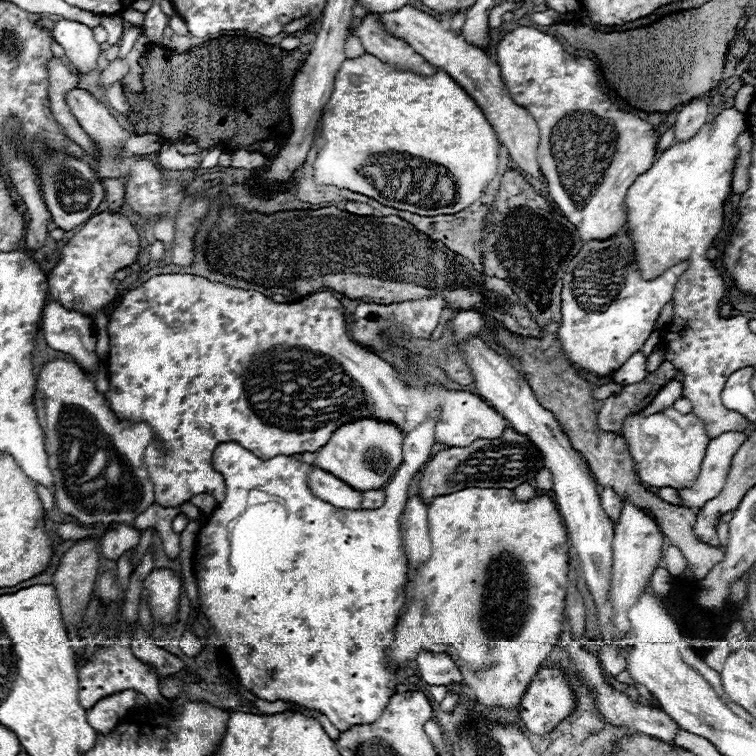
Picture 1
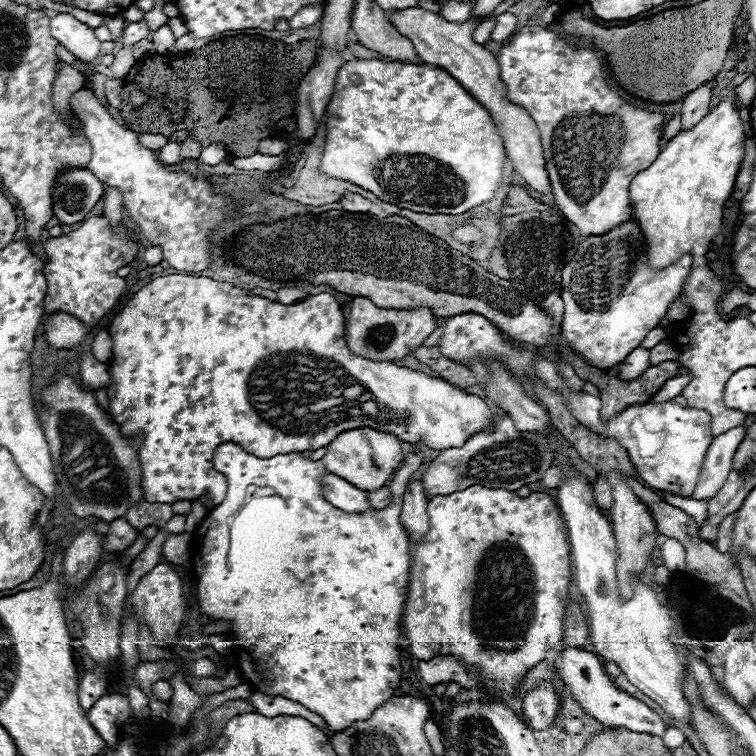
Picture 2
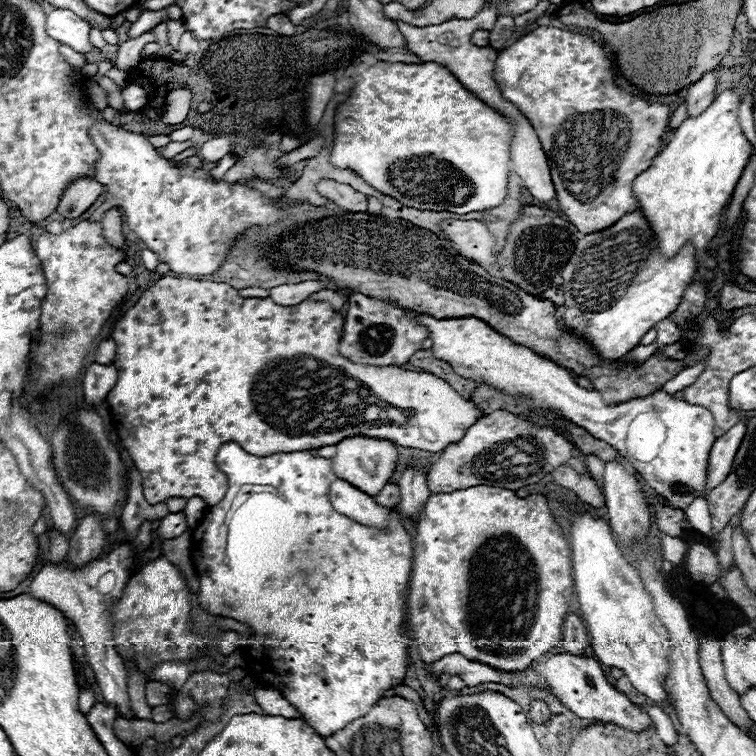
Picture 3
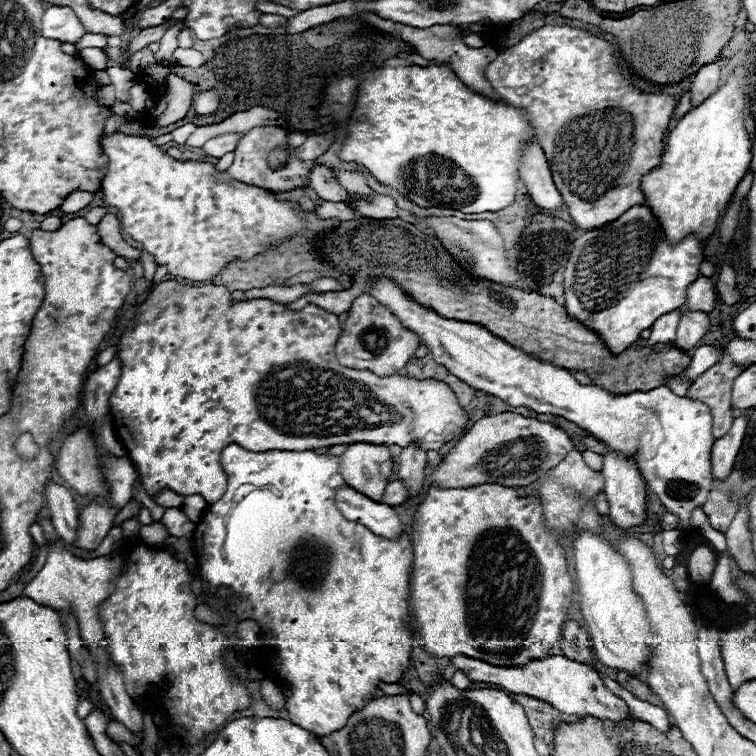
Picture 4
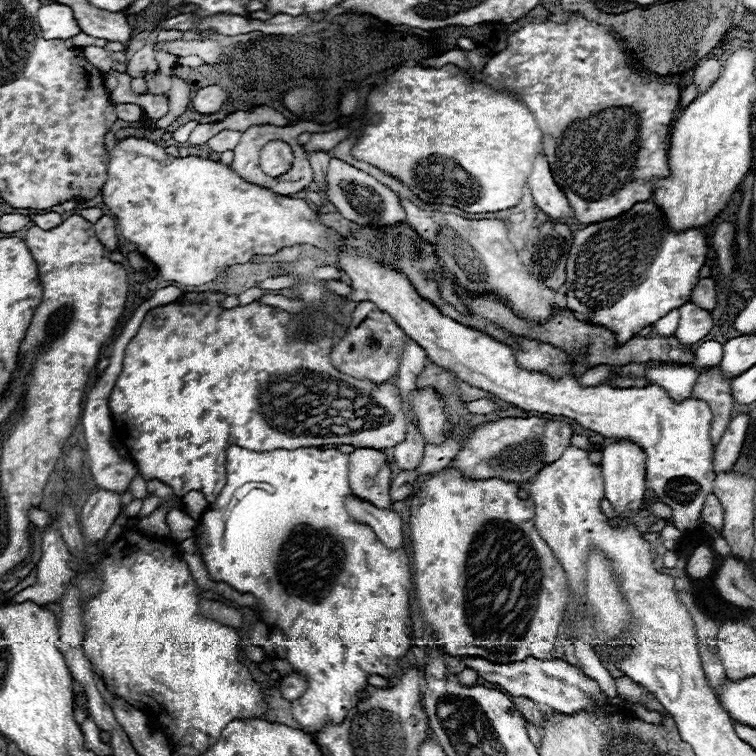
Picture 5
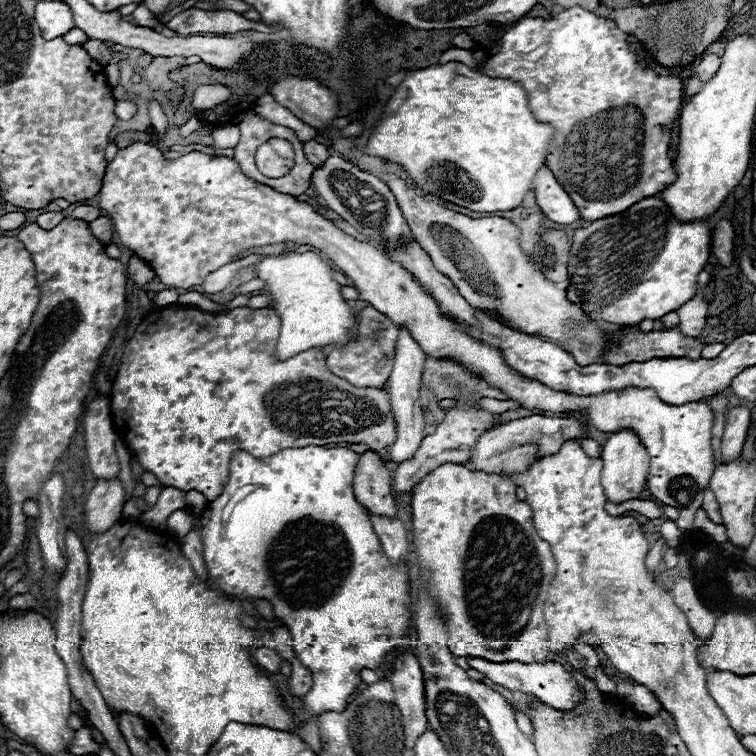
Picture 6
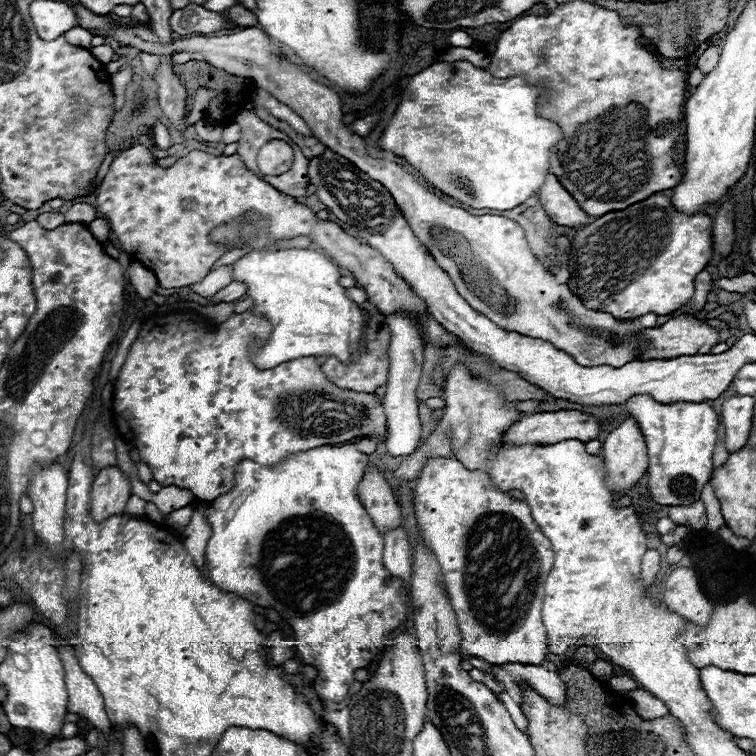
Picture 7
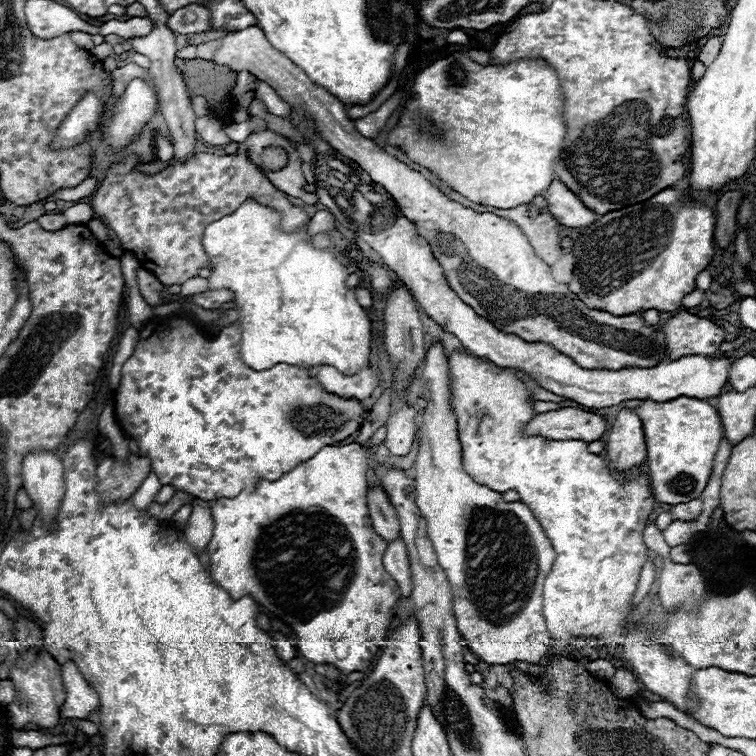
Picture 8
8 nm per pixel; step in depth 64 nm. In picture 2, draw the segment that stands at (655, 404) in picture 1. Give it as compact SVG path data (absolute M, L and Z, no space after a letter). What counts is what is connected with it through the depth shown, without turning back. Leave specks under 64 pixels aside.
M682 374L682 376L674 376L674 378L666 380L664 386L660 388L660 392L656 392L654 400L660 402L660 400L672 400L672 398L676 398L682 392L682 388L690 384L690 380L692 380L692 374Z

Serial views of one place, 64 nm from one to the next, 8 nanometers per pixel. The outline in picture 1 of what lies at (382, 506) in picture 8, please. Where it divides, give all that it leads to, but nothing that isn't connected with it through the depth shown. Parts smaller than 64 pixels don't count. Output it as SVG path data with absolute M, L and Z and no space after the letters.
M356 420L356 424L344 424L344 428L338 428L332 434L332 440L318 450L314 464L356 490L366 492L372 488L382 488L402 464L402 440L404 434L388 422Z

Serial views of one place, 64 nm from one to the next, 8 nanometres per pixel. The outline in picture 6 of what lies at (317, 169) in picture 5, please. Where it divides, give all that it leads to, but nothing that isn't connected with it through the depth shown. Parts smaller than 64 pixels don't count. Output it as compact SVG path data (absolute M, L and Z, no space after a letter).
M316 140L302 142L302 150L304 150L306 158L308 158L314 166L320 166L320 164L330 156L330 150L328 150L324 144L316 142Z

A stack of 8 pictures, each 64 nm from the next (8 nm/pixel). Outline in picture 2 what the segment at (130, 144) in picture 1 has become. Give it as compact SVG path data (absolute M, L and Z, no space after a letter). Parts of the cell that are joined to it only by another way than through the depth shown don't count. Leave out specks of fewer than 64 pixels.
M142 134L140 136L140 144L144 144L150 150L160 150L162 146L166 146L170 140L162 134Z

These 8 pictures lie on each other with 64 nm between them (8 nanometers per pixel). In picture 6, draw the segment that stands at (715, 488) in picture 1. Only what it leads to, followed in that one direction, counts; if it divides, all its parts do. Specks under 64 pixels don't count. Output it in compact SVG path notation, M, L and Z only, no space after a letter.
M748 402L738 406L730 406L726 410L726 430L722 436L722 464L740 456L744 448L744 440L750 428L750 408Z

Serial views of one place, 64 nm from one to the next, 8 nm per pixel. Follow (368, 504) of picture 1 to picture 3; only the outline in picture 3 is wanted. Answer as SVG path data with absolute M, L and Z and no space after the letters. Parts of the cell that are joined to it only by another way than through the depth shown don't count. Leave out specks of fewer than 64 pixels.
M386 484L380 492L380 496L374 496L374 500L380 504L380 506L386 506L386 508L396 508L400 504L400 486L398 484Z

